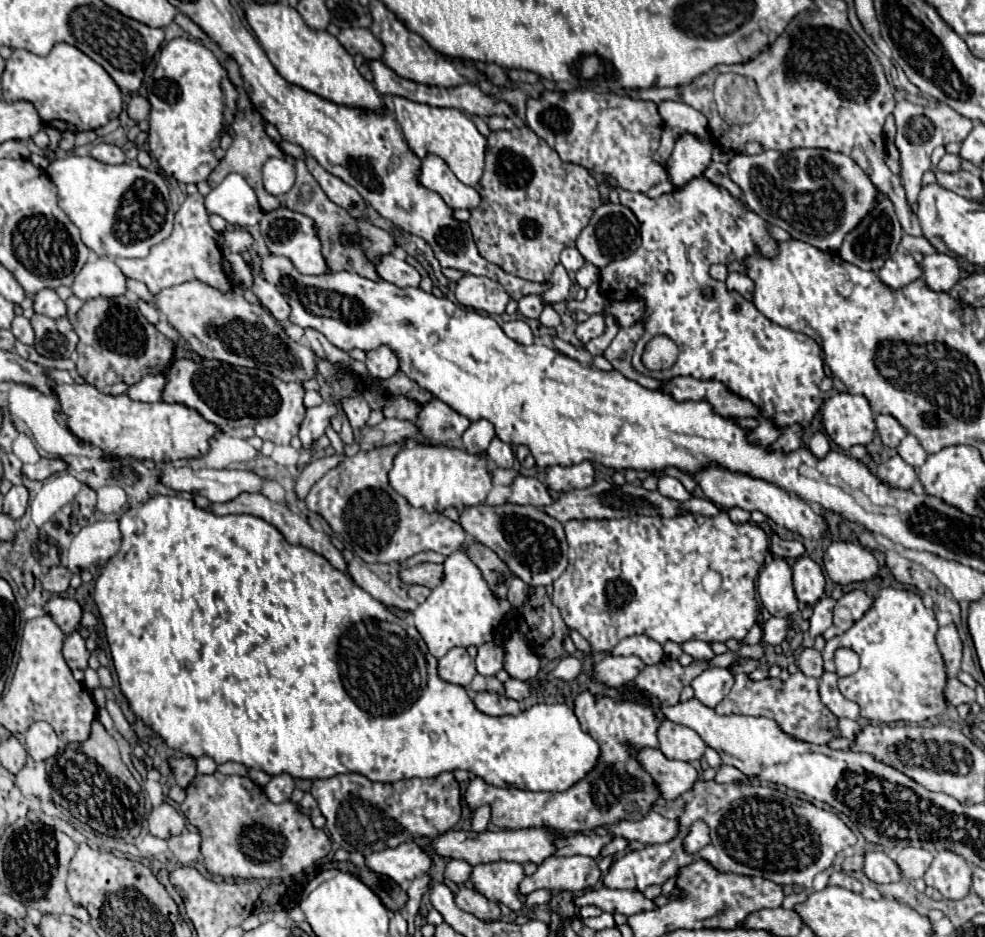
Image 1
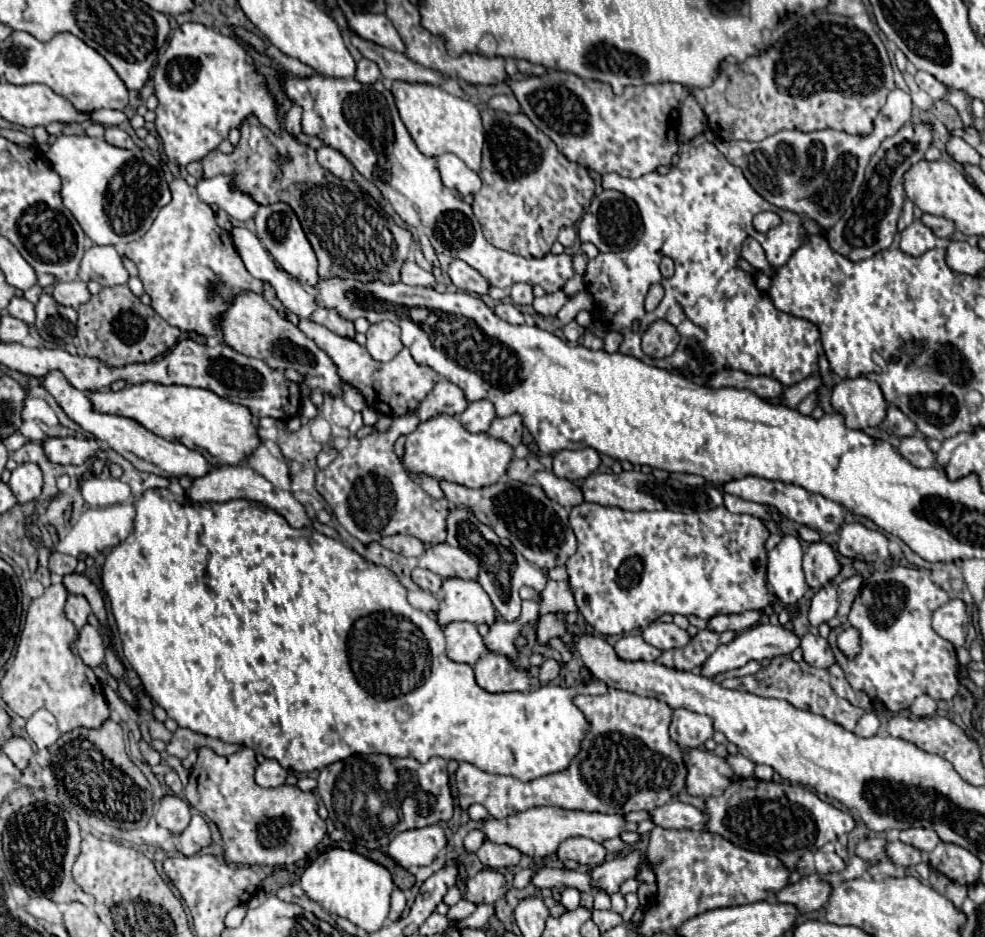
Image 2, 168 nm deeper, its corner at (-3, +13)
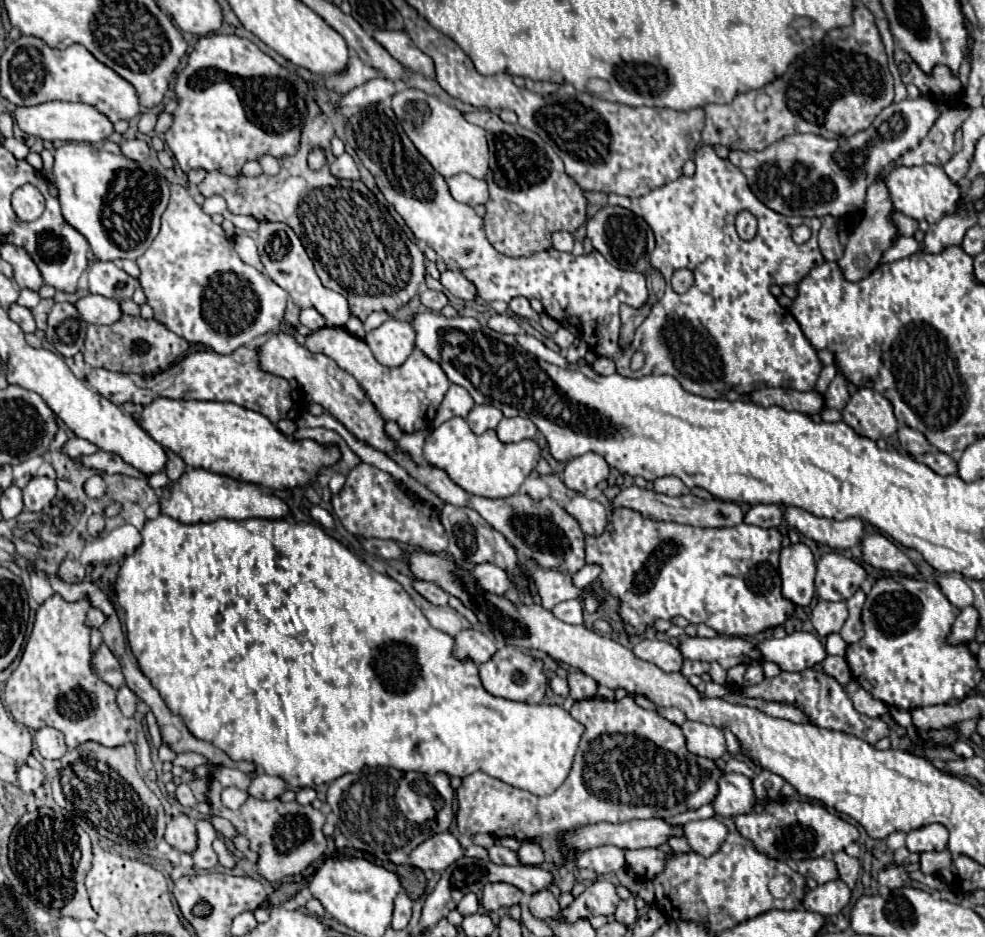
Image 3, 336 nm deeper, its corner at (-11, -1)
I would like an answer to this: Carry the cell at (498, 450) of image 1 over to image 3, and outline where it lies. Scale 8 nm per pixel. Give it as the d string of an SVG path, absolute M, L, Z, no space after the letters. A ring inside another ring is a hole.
M503 418L497 426L497 436L501 442L521 442L525 438L533 438L537 426L527 418Z

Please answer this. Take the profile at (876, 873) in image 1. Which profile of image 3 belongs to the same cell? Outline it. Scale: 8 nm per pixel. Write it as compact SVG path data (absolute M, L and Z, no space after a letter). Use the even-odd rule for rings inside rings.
M945 848L941 852L925 852L921 854L921 870L923 874L937 874L943 868L949 868L953 854Z

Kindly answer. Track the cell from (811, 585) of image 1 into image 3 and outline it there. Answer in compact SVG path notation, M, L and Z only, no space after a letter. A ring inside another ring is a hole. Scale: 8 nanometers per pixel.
M831 552L817 562L815 588L823 600L849 600L859 590L865 576L861 564Z

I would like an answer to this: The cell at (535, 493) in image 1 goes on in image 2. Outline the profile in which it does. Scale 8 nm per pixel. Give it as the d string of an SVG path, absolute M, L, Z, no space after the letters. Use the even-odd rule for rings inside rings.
M537 472L535 474L535 482L543 488L545 496L559 502L565 508L573 508L577 504L581 504L581 490L577 486L573 486L569 480L561 480L551 472Z

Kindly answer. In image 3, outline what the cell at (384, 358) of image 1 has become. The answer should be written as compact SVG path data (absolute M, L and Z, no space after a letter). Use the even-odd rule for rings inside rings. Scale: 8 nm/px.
M389 318L379 328L367 332L365 342L383 366L401 366L415 348L415 330L405 320Z

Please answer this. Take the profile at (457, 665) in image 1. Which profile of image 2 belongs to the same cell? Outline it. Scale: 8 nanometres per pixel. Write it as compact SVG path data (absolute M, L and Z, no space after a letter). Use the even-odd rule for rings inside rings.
M469 622L449 624L449 628L445 628L445 638L447 638L447 656L453 662L475 666L475 662L485 652L485 644L481 634L477 632L477 626Z

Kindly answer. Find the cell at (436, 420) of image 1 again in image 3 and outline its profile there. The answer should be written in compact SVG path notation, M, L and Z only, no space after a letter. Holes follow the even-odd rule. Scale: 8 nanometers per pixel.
M451 384L445 398L443 398L443 402L441 402L441 406L439 406L439 410L437 410L437 416L433 420L433 428L441 426L443 422L447 422L453 416L465 418L473 406L475 406L475 402L463 386Z

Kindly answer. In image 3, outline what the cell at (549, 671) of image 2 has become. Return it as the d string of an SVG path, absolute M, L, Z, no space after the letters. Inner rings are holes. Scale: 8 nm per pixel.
M581 670L571 672L569 678L567 678L567 682L569 682L569 688L571 688L573 700L593 698L595 692L597 692L597 682L591 676L587 676L585 672L581 672Z

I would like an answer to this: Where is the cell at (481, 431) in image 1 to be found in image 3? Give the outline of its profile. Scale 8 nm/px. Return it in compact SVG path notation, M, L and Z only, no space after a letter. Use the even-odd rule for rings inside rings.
M475 404L465 420L469 422L469 426L475 434L483 434L489 428L497 428L497 422L501 418L503 418L501 410L497 410L493 406L485 406L485 404Z

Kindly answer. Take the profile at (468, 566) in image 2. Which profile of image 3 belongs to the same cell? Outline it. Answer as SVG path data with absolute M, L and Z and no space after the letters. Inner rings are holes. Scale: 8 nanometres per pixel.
M479 564L473 568L473 578L477 584L493 594L507 594L513 590L513 580L507 576L507 572L495 564Z

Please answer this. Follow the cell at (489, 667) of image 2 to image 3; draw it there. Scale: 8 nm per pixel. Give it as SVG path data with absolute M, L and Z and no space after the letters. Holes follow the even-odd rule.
M503 646L497 650L487 662L479 664L479 676L483 682L483 688L499 698L527 702L527 704L539 704L545 698L547 692L547 676L543 672L543 662L521 652L515 646Z

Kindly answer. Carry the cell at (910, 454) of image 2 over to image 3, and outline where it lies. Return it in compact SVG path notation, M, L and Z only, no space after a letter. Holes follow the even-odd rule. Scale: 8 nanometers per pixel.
M939 450L925 454L921 458L921 462L925 462L937 474L955 474L957 472L957 460L953 460L949 454L939 452Z

